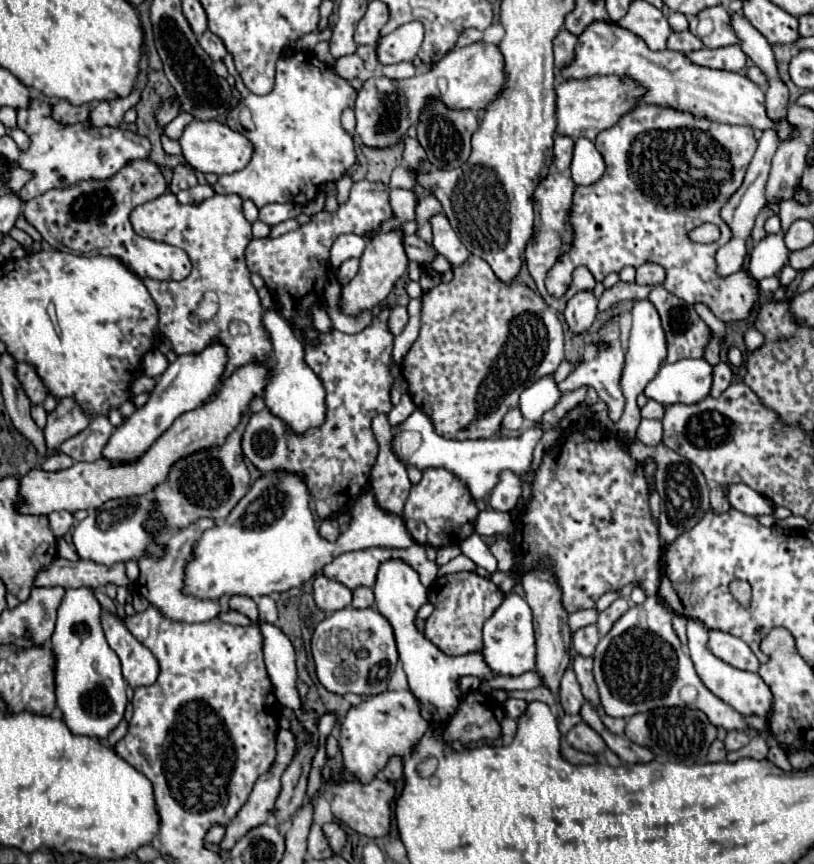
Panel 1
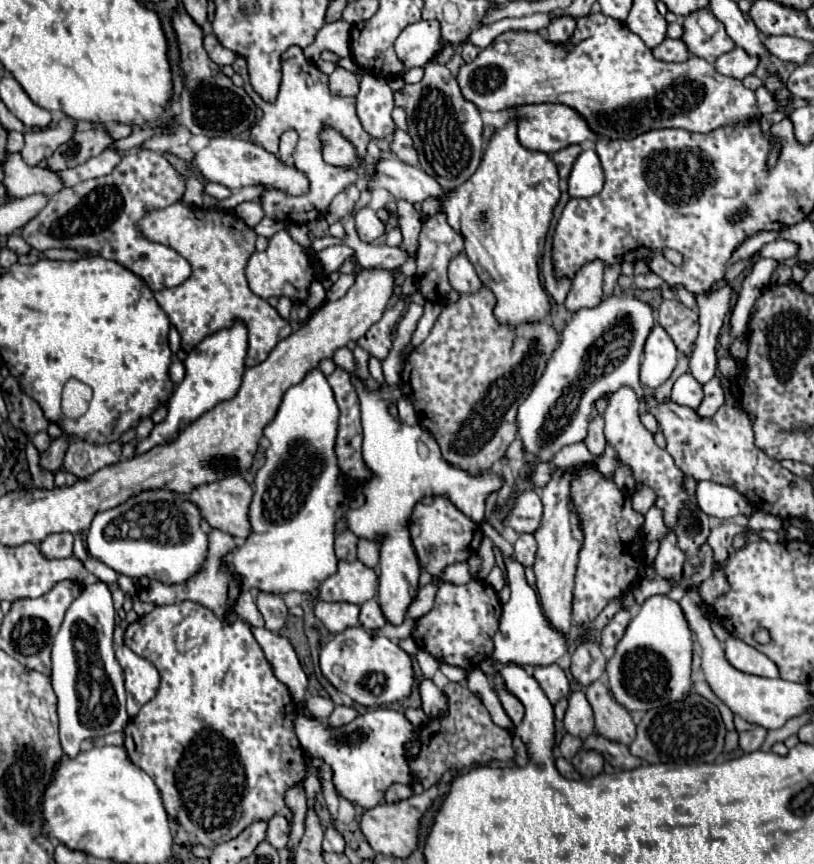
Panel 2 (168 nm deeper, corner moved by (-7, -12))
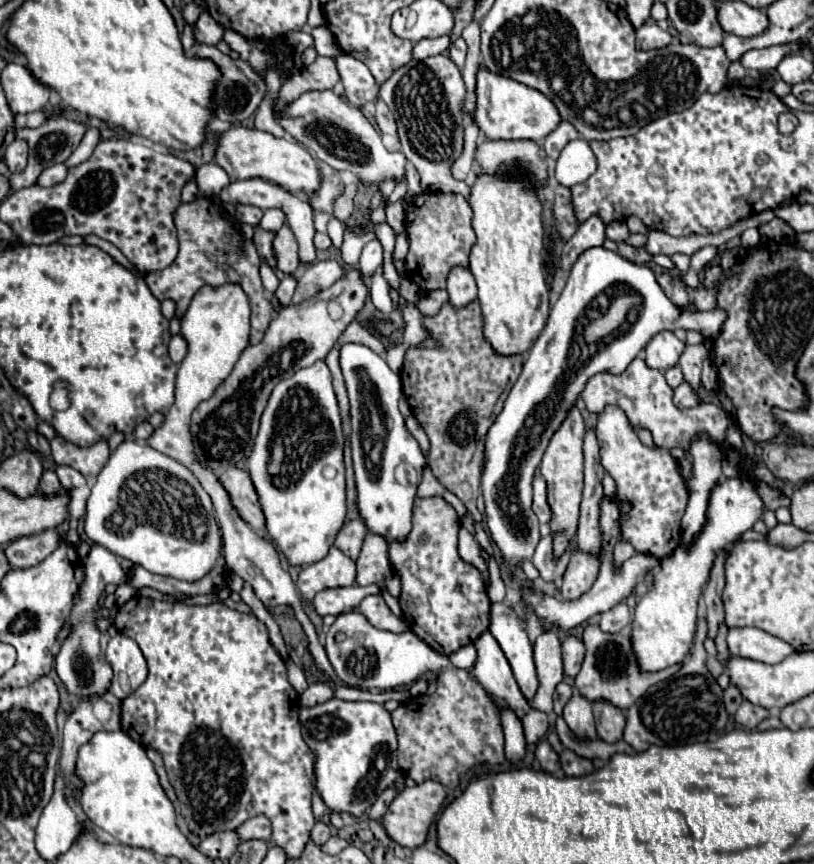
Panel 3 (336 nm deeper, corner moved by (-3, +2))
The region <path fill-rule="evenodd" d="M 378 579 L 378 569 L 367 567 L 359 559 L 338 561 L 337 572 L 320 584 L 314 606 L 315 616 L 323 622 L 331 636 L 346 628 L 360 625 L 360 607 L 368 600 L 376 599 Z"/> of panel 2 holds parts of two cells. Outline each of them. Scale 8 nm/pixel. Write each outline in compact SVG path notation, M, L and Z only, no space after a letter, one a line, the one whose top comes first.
M359 559L338 561L338 570L329 576L318 589L318 599L325 602L350 602L362 606L376 599L378 569L367 567Z
M317 598L314 614L323 622L331 636L360 625L360 606L350 602L325 602Z

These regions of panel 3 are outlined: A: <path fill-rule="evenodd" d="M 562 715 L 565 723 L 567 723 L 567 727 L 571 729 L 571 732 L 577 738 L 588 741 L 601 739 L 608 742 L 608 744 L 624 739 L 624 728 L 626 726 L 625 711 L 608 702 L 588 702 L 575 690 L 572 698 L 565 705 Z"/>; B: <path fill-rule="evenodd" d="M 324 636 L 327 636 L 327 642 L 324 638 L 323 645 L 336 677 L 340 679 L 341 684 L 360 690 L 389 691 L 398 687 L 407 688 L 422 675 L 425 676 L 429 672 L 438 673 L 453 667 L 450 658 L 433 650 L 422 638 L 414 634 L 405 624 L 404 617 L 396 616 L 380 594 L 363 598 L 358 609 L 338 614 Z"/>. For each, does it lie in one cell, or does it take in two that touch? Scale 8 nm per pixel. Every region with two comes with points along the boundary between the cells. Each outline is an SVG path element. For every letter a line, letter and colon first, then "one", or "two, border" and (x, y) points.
A: two, border (592, 703), (593, 721), (598, 738)
B: two, border (357, 611), (379, 629), (396, 632), (409, 630)

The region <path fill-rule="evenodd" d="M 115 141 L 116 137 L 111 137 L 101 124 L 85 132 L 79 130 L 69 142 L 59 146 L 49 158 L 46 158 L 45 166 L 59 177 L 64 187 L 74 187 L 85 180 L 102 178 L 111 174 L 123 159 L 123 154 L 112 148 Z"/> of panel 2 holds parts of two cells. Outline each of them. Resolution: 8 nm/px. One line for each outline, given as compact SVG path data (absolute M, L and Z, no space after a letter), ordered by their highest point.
M101 124L85 132L79 130L69 142L59 146L49 158L46 158L45 166L55 173L64 168L84 164L89 158L98 156L107 148L112 148L115 141L116 137L111 137Z
M107 148L98 156L89 158L84 164L55 171L55 175L59 177L64 187L74 187L79 182L99 179L111 174L114 168L121 163L121 159L123 159L123 154L119 150Z

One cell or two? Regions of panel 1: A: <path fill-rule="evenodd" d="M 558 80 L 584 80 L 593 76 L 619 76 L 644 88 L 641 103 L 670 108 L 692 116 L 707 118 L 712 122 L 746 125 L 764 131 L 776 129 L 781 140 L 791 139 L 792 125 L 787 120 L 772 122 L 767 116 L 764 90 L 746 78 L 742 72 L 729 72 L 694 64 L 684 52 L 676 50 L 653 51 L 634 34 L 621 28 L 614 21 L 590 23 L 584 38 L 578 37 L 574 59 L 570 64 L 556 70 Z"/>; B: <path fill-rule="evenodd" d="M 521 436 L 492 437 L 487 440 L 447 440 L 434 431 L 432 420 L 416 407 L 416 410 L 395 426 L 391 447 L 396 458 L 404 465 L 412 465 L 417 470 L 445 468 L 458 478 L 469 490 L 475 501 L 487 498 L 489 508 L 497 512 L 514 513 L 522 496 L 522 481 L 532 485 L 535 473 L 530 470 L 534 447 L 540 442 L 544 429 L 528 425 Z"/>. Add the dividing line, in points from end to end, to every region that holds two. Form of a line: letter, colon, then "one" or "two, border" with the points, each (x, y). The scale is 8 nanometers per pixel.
A: one
B: two, border (522, 480), (513, 471), (504, 470), (488, 493), (487, 498)

